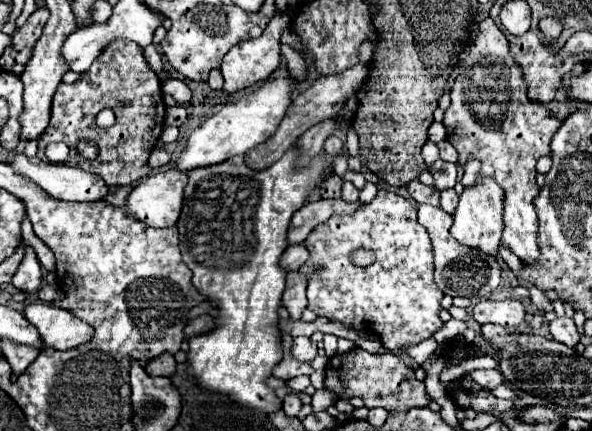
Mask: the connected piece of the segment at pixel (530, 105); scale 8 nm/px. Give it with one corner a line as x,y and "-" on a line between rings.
491,18
479,22
475,36
469,40
467,50
459,56
453,70
451,106
445,110
443,126
447,140
459,152
459,166
465,166
469,158
481,162
477,180
491,176
505,192
503,214
503,238
523,262
533,264
537,260
537,214
533,198
539,192
535,182
535,164
541,156
551,156
551,138
561,126
561,120
541,104
527,98
527,84
521,66
509,52
507,36
495,26

